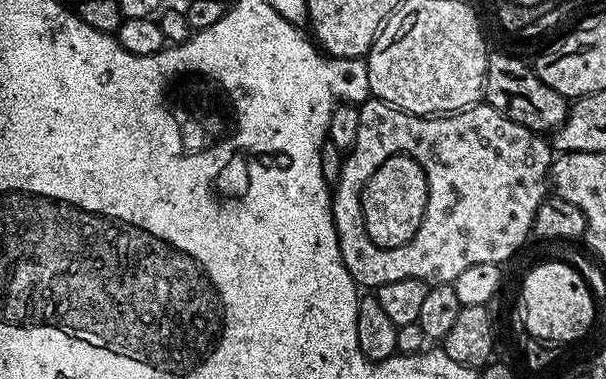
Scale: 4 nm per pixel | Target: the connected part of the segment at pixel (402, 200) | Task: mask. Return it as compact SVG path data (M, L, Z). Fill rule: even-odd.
M408 154L384 158L366 181L361 193L360 219L368 237L382 250L404 246L421 226L428 197L425 169L416 160Z

